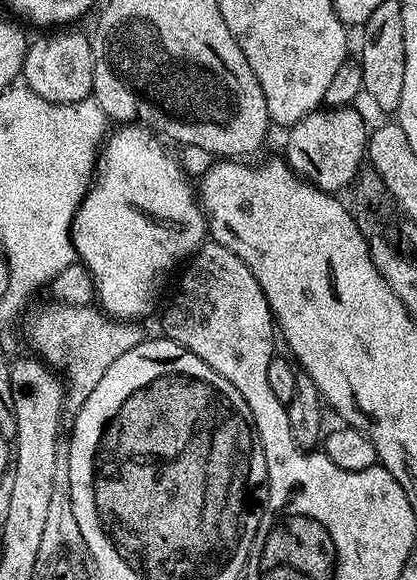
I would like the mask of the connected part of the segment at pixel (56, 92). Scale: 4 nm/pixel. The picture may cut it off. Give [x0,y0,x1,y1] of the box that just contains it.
[21,29,94,103]

